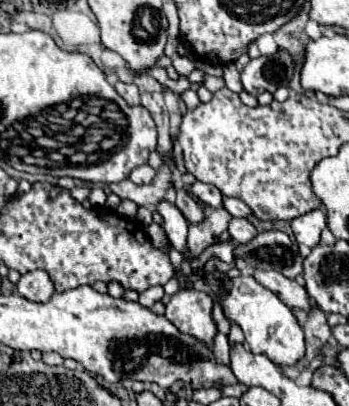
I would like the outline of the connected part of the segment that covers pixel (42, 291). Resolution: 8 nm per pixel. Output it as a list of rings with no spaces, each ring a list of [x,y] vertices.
[[[31,271],[31,273],[21,275],[21,279],[17,283],[17,291],[19,291],[19,295],[23,295],[25,299],[35,301],[35,303],[45,303],[55,293],[53,283],[45,271]]]

